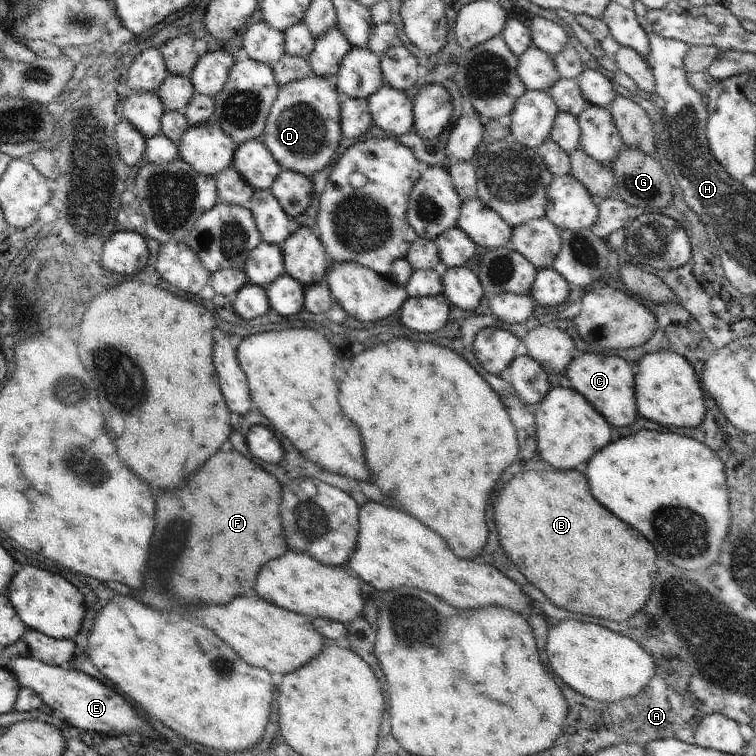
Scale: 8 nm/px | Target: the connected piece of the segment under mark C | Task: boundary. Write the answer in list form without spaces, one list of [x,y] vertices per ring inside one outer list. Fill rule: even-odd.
[[[608,352],[582,353],[568,364],[564,375],[570,380],[571,388],[582,394],[612,426],[624,428],[636,422],[639,412],[636,404],[635,374],[633,364],[626,358]]]

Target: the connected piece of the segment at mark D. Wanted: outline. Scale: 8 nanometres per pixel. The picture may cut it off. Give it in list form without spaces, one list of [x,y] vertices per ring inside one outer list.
[[[312,73],[302,80],[290,82],[280,87],[258,139],[268,146],[284,171],[294,170],[311,179],[336,158],[336,149],[342,139],[340,110],[343,99],[344,94],[330,77]]]

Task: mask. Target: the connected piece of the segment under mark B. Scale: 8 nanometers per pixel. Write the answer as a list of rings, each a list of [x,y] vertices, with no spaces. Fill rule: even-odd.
[[[554,469],[518,474],[498,496],[494,510],[500,544],[504,546],[506,554],[516,568],[558,608],[622,623],[646,604],[658,574],[654,564],[654,546],[650,546],[650,542],[638,530],[618,520],[594,500],[590,494],[588,477],[584,473],[577,469]]]

